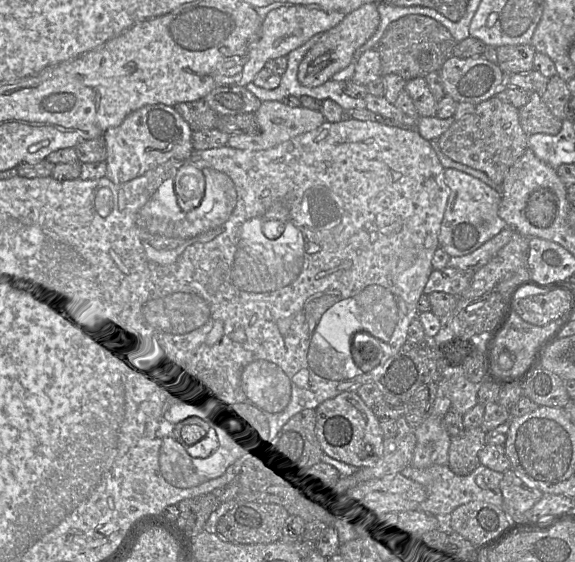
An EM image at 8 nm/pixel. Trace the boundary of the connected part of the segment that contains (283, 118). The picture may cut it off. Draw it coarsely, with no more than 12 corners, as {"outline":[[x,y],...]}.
{"outline":[[262,102],[254,134],[228,147],[267,150],[325,122],[320,111]]}

